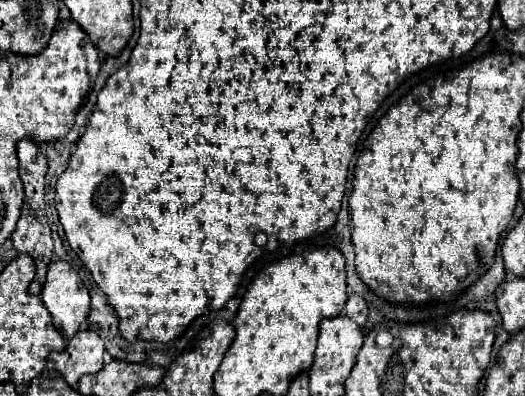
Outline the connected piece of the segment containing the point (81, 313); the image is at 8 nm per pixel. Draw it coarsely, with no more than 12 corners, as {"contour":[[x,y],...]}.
{"contour":[[66,261],[48,265],[40,299],[64,339],[90,311],[88,289]]}

